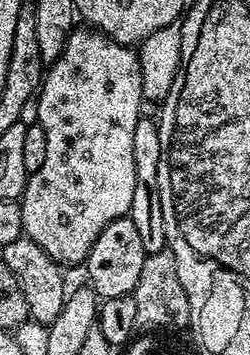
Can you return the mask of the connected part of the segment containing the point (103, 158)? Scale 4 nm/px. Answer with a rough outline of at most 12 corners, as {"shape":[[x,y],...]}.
{"shape":[[71,30],[36,96],[25,238],[81,264],[129,216],[138,51]]}

